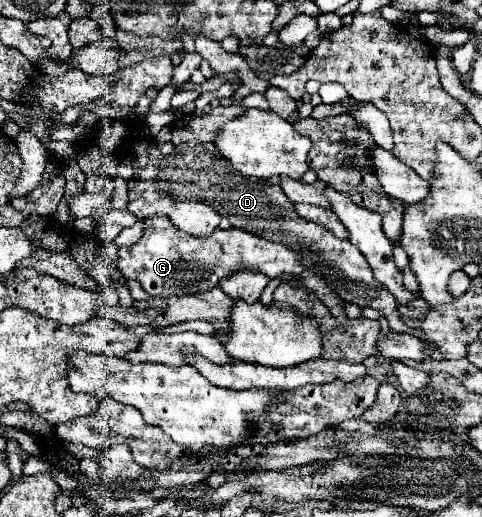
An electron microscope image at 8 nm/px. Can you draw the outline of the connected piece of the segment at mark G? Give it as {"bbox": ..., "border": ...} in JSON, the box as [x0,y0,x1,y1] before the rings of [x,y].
{"bbox":[115,216,349,328],"border":[[[153,216],[145,218],[145,230],[139,242],[127,248],[119,248],[115,264],[127,280],[141,282],[145,292],[151,296],[175,296],[175,294],[179,296],[179,294],[205,292],[217,286],[221,278],[227,278],[241,268],[253,268],[263,272],[269,280],[279,278],[281,282],[295,284],[297,288],[303,286],[307,292],[313,292],[329,308],[337,324],[345,328],[345,324],[349,322],[343,310],[345,300],[339,294],[335,294],[335,290],[325,282],[325,278],[321,278],[315,272],[315,268],[303,266],[301,258],[303,258],[301,252],[293,252],[291,248],[285,248],[285,244],[269,242],[241,228],[229,228],[229,230],[217,228],[211,236],[195,238],[181,230],[175,230],[173,224],[167,220],[167,216]]]}

